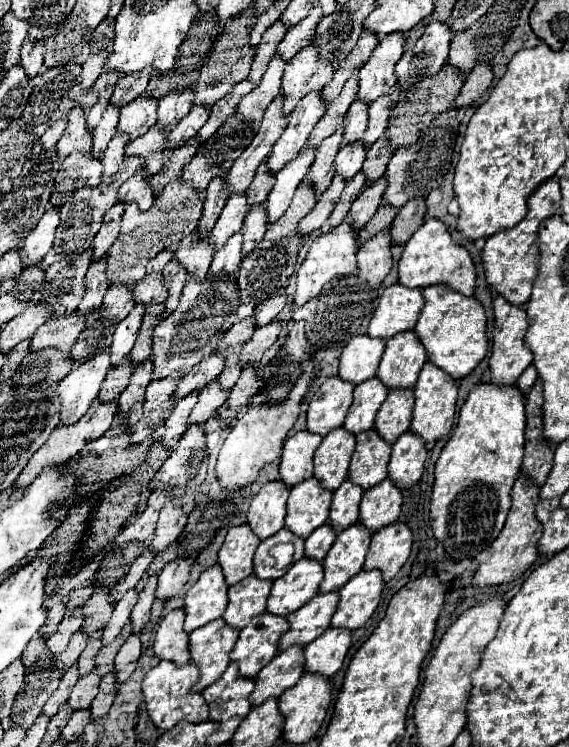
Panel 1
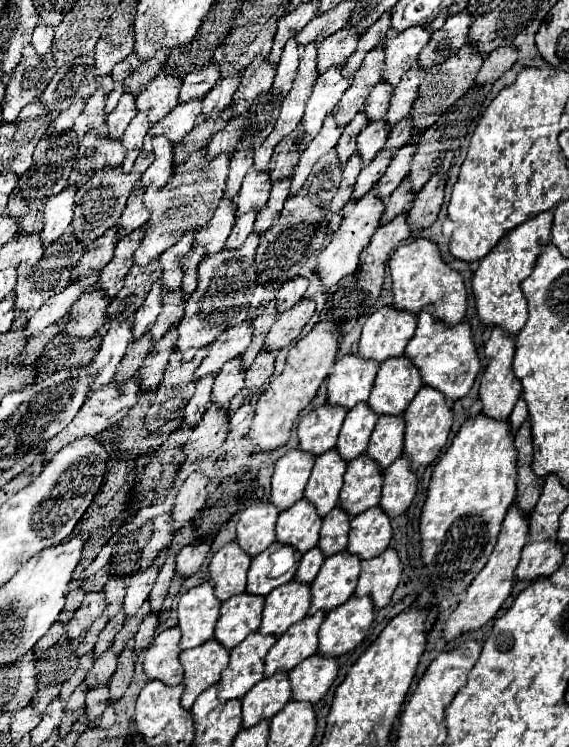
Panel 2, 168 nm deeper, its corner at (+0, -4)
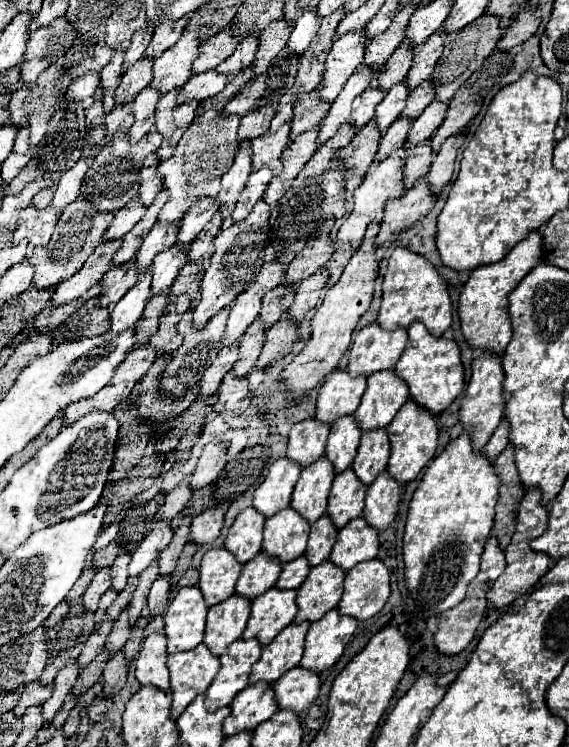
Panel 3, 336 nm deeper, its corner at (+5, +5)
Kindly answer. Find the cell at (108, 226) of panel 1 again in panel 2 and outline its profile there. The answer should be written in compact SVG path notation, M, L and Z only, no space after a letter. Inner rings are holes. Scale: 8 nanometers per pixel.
M135 187L127 199L127 207L121 215L121 219L117 221L119 227L119 237L131 235L133 231L137 231L141 225L145 225L145 221L149 219L149 211L143 207L143 187Z

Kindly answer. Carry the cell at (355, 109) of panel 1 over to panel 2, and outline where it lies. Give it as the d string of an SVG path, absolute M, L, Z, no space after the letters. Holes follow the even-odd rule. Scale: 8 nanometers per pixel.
M377 83L377 85L371 89L369 97L365 99L365 109L363 109L363 113L365 113L365 117L367 117L369 121L383 119L385 107L387 107L387 103L389 103L389 91L393 91L393 89L391 89L391 87L385 87L385 83Z

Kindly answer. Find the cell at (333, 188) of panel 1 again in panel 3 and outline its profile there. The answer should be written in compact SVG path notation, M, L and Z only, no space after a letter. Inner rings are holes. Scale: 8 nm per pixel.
M370 120L364 128L356 132L358 136L352 140L352 144L344 150L344 160L346 160L346 172L358 172L364 174L370 164L374 162L374 156L378 152L380 144L380 130L376 126L376 120Z

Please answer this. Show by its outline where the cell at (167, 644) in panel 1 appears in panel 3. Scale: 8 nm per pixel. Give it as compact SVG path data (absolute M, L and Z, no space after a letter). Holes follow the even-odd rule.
M150 634L142 642L142 650L136 660L136 680L142 686L156 686L166 692L170 688L166 658L168 654L166 654L164 634Z

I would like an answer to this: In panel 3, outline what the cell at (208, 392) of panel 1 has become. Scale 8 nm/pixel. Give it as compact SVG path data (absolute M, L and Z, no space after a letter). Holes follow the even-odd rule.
M254 320L248 330L244 332L244 336L240 338L240 360L236 362L236 366L232 370L236 370L236 374L244 374L248 376L264 348L266 342L266 328L262 320Z

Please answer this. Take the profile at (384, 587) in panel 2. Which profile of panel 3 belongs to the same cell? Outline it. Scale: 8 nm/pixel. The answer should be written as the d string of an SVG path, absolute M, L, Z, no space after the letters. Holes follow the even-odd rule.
M368 560L346 572L344 596L338 612L356 618L358 622L376 616L390 596L390 574L380 560Z

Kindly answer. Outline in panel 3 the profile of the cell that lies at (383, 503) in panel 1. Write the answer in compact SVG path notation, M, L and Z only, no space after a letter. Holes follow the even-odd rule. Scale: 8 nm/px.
M356 518L338 532L338 540L330 554L330 562L348 572L356 564L376 558L376 554L378 554L378 532L372 530L364 522L364 518Z

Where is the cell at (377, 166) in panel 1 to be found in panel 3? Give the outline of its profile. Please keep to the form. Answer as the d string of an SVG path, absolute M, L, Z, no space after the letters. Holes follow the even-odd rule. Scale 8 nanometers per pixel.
M426 80L420 86L416 86L416 90L410 92L408 100L406 100L406 108L402 112L402 116L406 118L416 118L424 112L424 108L434 100L434 82Z

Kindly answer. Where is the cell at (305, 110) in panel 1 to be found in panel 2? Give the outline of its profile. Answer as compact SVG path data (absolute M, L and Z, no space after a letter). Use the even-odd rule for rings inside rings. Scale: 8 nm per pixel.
M341 67L329 69L317 79L317 83L313 87L313 93L307 101L305 115L299 123L299 129L303 131L299 143L309 143L319 133L325 115L329 115L333 111L333 107L339 103L341 95L349 87L351 81L343 79L339 71L341 71Z

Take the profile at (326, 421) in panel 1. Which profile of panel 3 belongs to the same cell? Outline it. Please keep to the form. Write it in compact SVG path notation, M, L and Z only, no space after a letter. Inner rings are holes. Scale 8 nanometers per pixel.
M304 420L294 424L290 430L286 458L300 464L302 468L310 466L324 454L328 432L330 426L318 424L316 420Z

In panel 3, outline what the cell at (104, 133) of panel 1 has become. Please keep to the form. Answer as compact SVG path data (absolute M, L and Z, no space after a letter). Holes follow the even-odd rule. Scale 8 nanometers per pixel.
M146 56L146 58L140 58L134 66L130 66L124 72L124 78L116 90L116 106L134 100L136 94L152 82L152 64L154 64L154 58Z

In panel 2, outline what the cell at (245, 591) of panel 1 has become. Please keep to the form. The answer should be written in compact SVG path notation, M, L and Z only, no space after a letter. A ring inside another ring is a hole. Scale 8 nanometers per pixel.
M239 593L227 599L221 607L221 617L215 625L215 639L227 649L239 645L249 633L257 631L261 625L265 597Z

